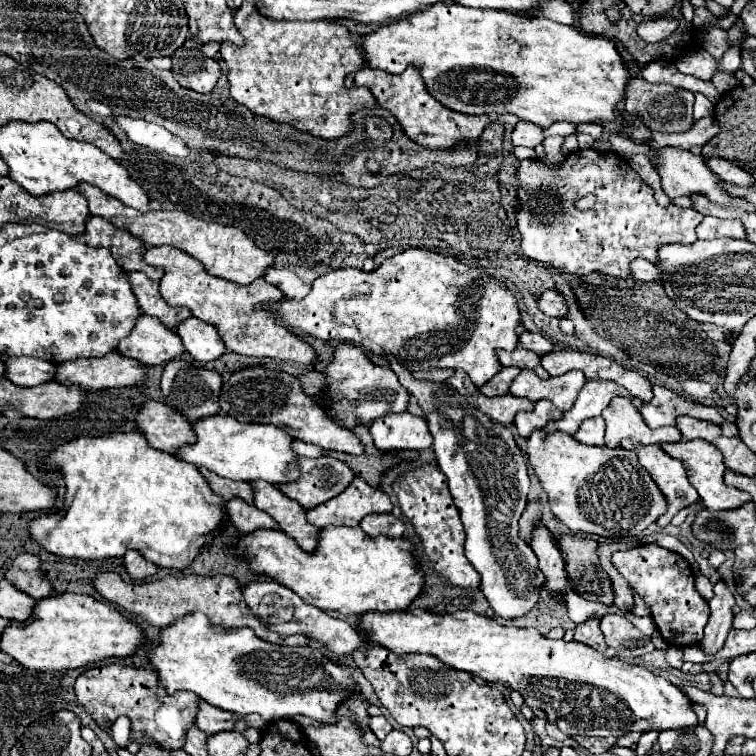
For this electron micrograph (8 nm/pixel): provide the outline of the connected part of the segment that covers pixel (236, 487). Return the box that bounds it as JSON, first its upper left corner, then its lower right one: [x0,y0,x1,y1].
[199,467,253,503]

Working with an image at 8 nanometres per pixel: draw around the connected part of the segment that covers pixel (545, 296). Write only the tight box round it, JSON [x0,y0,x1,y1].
[537,289,567,317]

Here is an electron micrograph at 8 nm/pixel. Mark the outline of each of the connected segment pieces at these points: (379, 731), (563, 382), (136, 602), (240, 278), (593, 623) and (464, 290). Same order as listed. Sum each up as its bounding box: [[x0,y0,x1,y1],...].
[[369,715,393,741],[509,369,585,411],[89,573,307,645],[77,183,273,285],[575,619,615,657],[273,249,521,387]]

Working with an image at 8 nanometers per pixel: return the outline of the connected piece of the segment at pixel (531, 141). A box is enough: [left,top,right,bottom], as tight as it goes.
[511,123,543,147]

